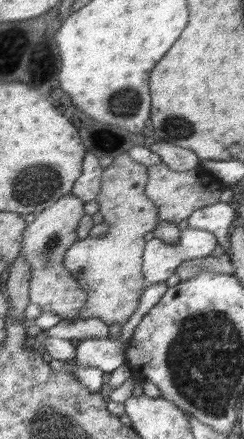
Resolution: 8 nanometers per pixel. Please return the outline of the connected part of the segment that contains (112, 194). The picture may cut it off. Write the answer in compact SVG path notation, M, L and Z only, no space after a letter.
M126 153L113 159L103 175L102 189L94 199L99 203L99 212L107 217L109 231L102 238L77 240L65 251L65 268L88 294L77 319L98 318L108 325L123 325L140 306L148 287L141 270L145 246L148 245L146 233L154 231L160 221L157 207L145 194L147 168Z

